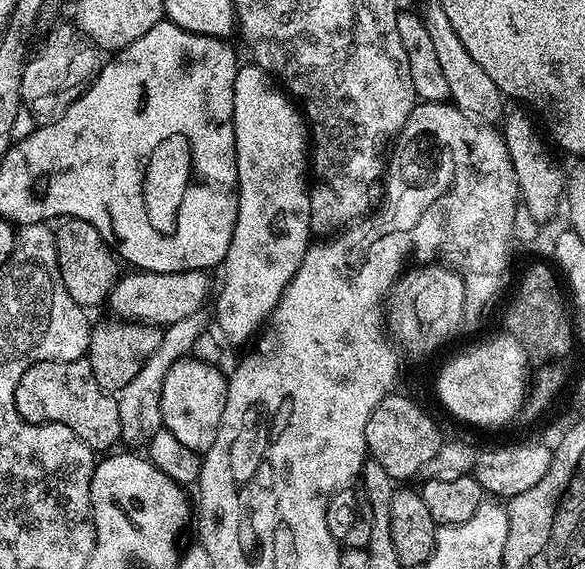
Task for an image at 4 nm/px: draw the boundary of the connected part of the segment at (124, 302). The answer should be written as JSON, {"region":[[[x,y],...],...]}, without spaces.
{"region":[[[191,270],[190,272],[170,272],[169,274],[149,274],[147,272],[128,272],[128,274],[117,281],[116,287],[110,295],[110,307],[117,319],[133,320],[142,322],[155,322],[163,328],[174,324],[178,320],[186,320],[186,316],[194,316],[201,313],[205,308],[204,301],[208,298],[208,277],[202,270]]]}

